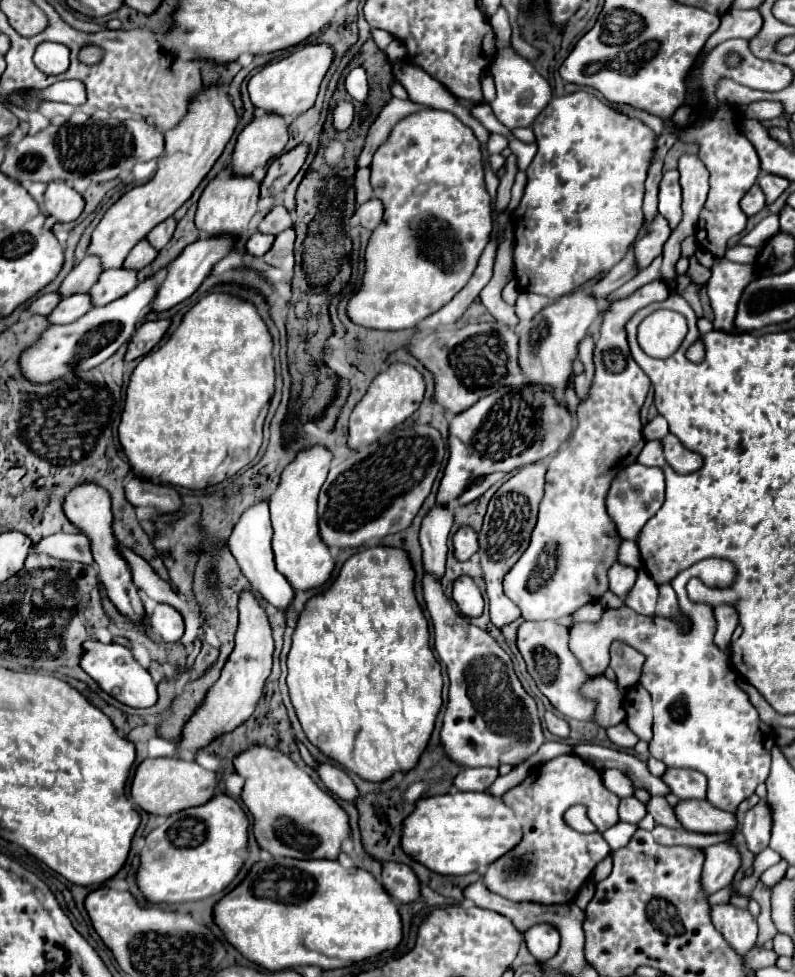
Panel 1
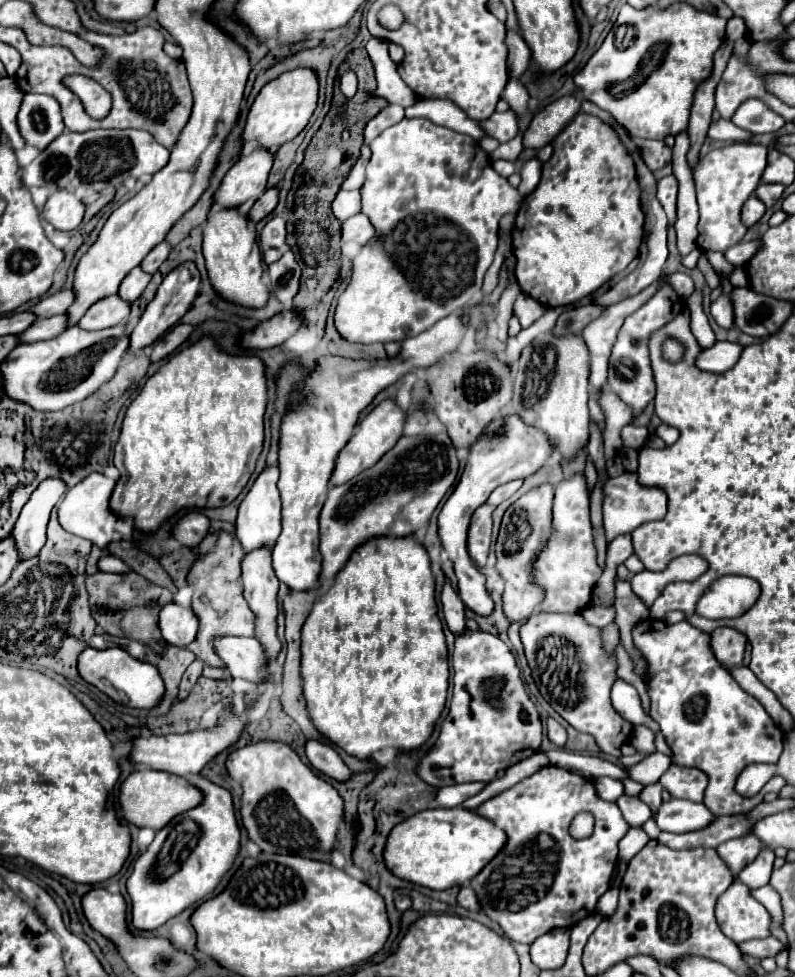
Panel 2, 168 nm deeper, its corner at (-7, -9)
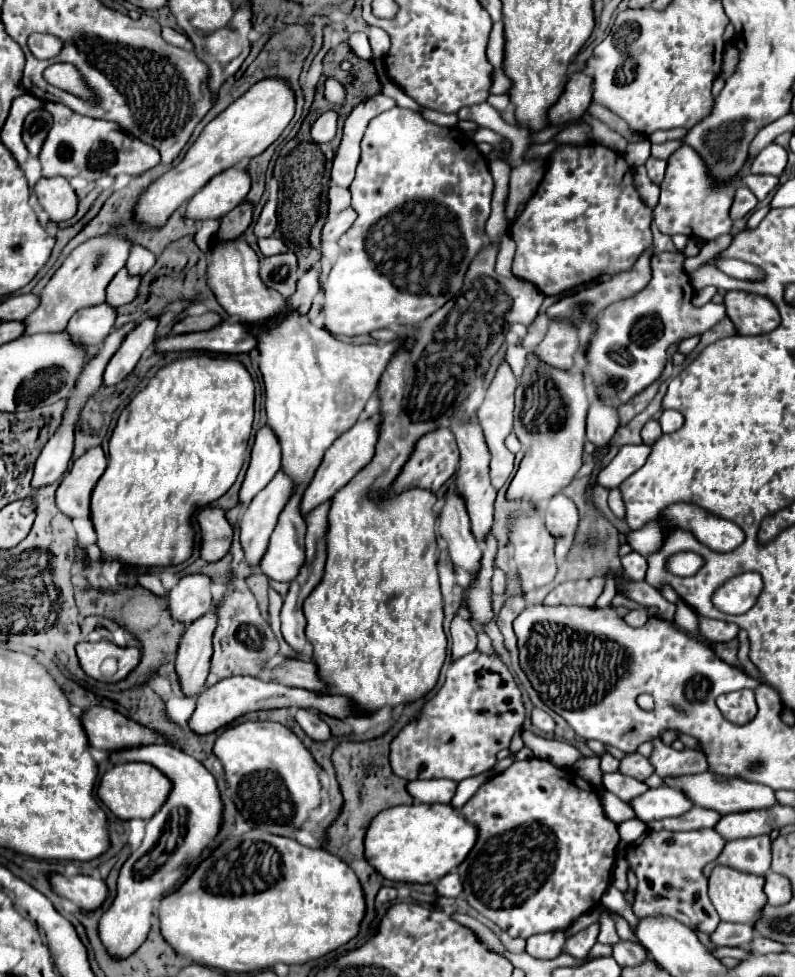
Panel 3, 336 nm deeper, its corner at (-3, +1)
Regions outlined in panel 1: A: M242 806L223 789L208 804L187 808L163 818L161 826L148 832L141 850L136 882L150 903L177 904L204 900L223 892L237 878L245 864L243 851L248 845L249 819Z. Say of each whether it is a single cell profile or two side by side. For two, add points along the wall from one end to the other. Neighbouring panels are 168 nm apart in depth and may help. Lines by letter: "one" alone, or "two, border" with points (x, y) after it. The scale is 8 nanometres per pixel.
A: one

